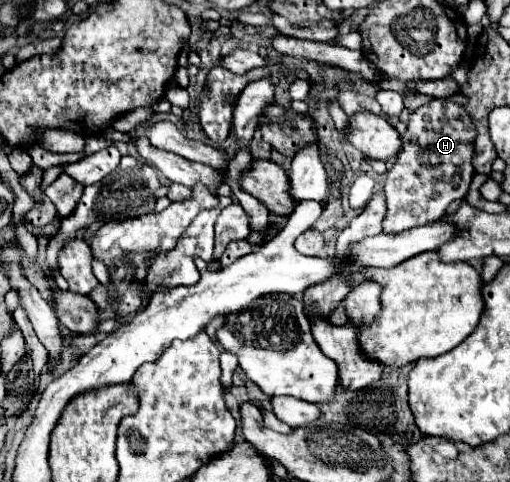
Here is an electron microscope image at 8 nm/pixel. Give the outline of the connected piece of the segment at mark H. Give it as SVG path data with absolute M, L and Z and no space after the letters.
M432 99L420 105L414 113L410 113L410 121L406 133L402 135L402 149L396 155L396 163L388 171L386 177L386 197L388 197L388 215L384 219L384 233L400 233L418 225L432 223L446 213L446 207L456 201L464 199L474 177L472 155L474 155L474 139L476 127L470 115L464 111L462 105L450 99Z

